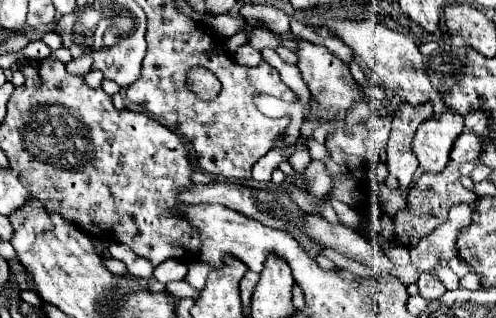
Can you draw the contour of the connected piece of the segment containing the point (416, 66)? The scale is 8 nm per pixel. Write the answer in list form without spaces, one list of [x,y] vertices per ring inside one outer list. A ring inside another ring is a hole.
[[[332,21],[330,31],[348,47],[352,47],[354,53],[376,73],[380,83],[394,91],[400,101],[410,105],[422,105],[424,101],[430,101],[434,107],[434,117],[440,117],[444,111],[444,101],[440,101],[440,91],[430,83],[430,57],[418,51],[412,37],[394,33],[374,21]]]

